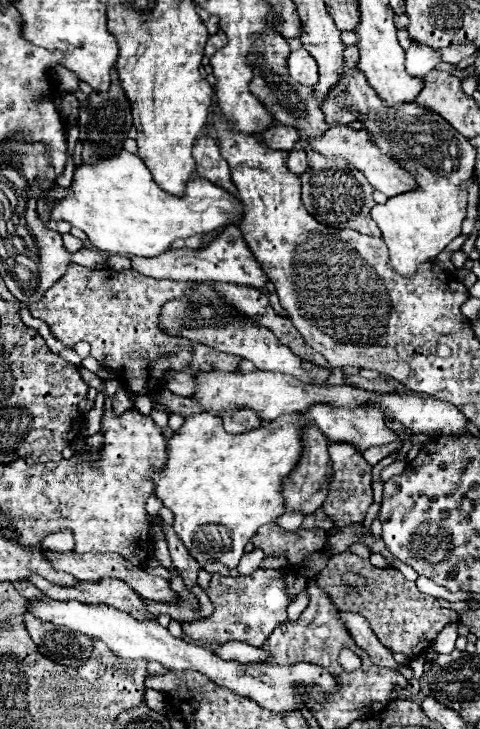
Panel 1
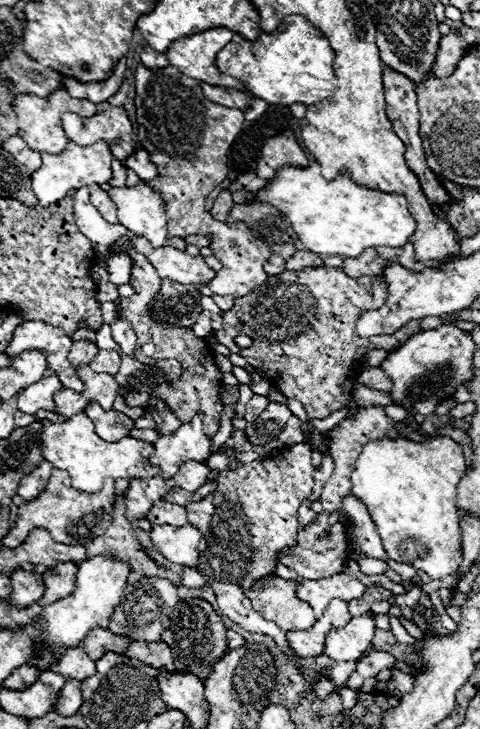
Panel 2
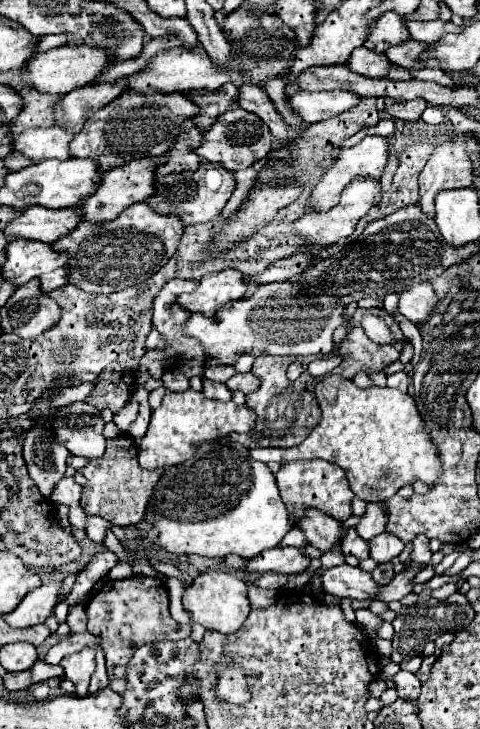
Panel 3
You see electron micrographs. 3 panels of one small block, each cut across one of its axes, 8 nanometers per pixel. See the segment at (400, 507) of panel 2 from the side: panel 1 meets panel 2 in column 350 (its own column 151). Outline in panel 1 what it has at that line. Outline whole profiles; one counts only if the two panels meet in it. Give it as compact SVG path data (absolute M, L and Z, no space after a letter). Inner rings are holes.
M200 412L186 416L186 422L166 442L168 460L158 472L158 476L150 474L150 480L154 482L154 496L162 500L166 508L172 510L172 530L184 542L194 560L198 560L200 564L208 564L210 560L214 560L224 564L226 568L236 568L244 554L244 546L250 542L256 530L264 524L274 522L286 512L282 502L282 480L294 470L302 454L298 422L304 420L300 412L294 412L286 414L286 418L278 418L278 422L270 422L262 428L244 434L226 434L222 418L210 416L208 412ZM206 526L224 526L232 532L196 532L204 530Z

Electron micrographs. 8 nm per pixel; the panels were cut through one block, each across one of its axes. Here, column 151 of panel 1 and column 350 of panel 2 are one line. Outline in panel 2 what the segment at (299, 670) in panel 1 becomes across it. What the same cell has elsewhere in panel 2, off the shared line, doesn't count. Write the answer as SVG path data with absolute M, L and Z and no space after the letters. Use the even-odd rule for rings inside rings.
M374 614L354 616L346 626L330 630L324 642L324 652L336 662L356 662L368 650L374 638Z

